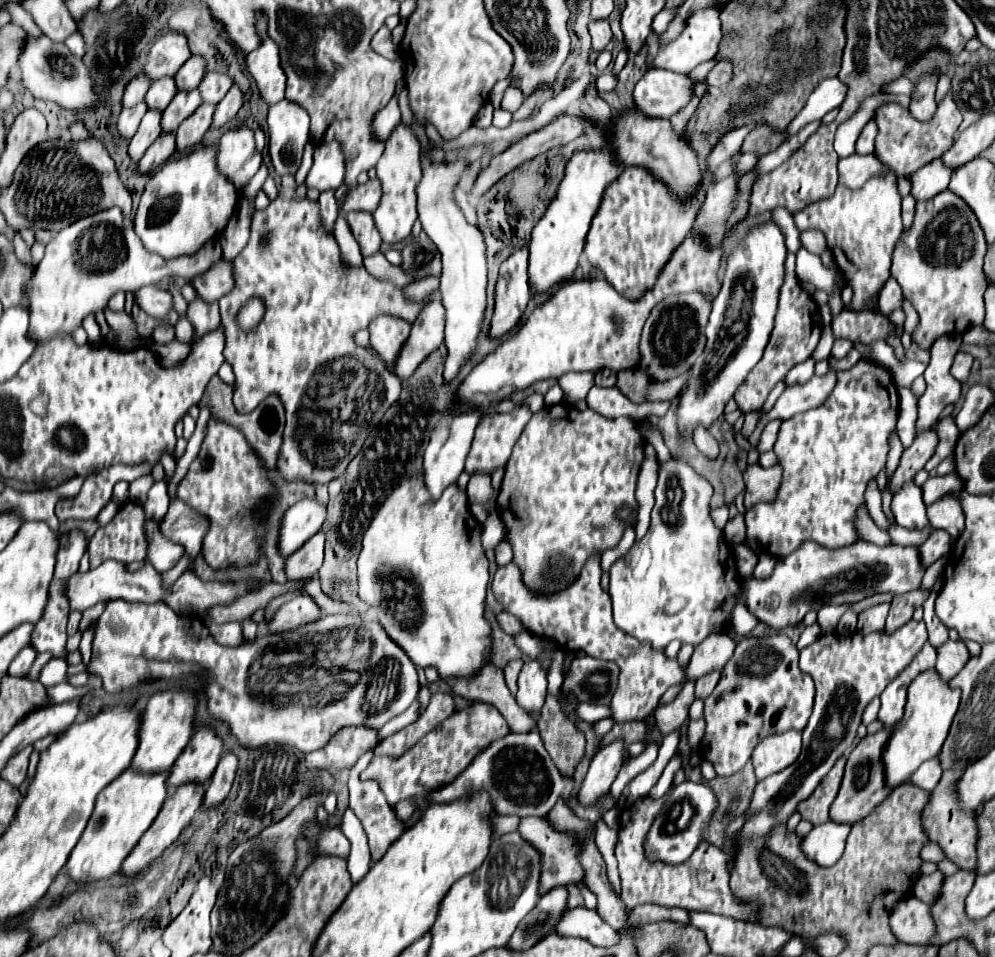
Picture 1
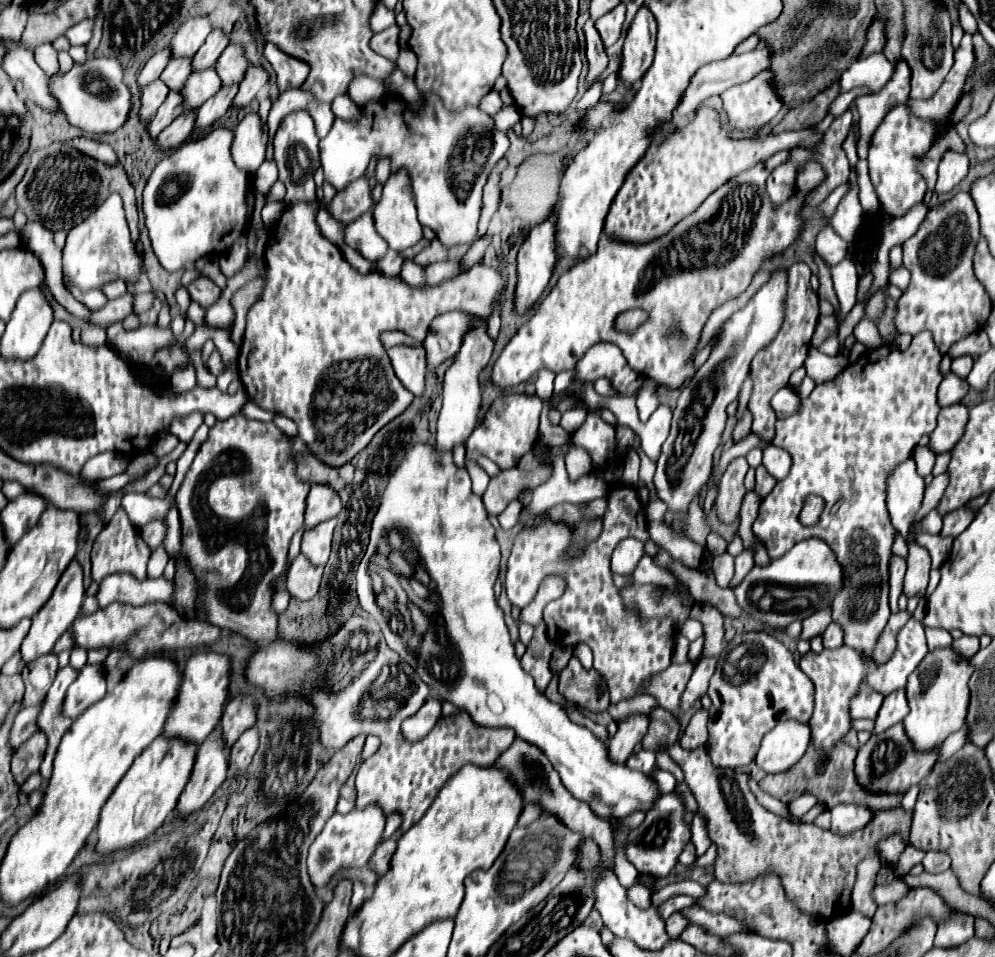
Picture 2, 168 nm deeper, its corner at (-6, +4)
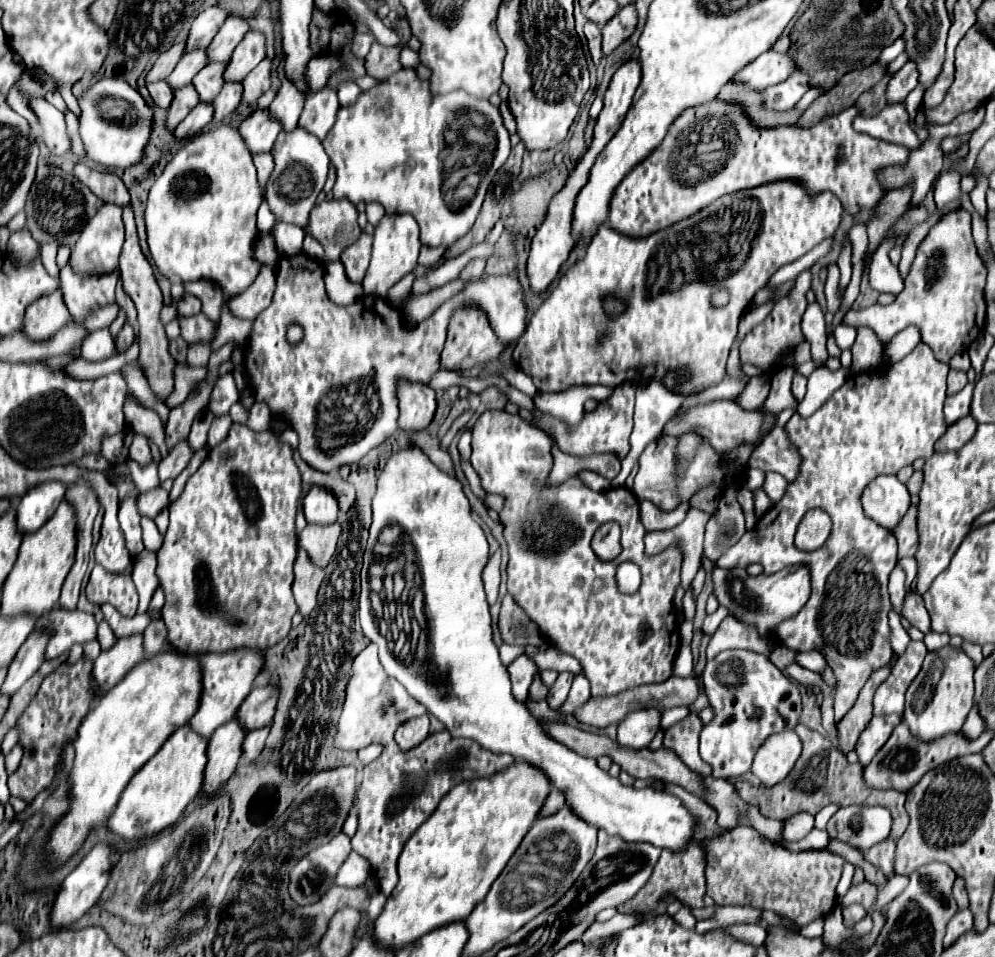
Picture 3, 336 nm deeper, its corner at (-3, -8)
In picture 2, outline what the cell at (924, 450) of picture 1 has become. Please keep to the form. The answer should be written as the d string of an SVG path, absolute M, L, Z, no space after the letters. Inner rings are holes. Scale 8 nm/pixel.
M964 403L944 407L938 415L938 427L932 431L928 447L934 453L950 451L964 435L966 423L968 423L968 407Z

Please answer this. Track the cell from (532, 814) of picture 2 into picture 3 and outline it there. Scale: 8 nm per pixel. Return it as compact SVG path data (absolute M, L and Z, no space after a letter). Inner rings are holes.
M551 789L551 793L547 795L547 799L545 799L545 803L543 803L537 819L543 819L543 817L547 817L547 815L553 815L553 813L557 813L557 811L563 809L563 807L565 807L563 793L557 791L557 789Z

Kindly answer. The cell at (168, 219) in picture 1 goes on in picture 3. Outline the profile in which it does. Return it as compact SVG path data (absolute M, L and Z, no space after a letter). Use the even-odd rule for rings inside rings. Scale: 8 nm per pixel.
M217 127L195 135L165 167L161 177L149 189L145 207L147 243L151 257L161 275L177 275L181 281L209 279L225 287L233 297L243 293L257 277L259 263L253 259L253 243L257 239L255 213L261 203L261 187L257 183L255 165L241 135L233 127Z

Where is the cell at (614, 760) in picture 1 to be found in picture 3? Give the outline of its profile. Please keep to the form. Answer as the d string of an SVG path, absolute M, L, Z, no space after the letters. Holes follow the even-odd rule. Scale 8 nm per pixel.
M639 709L629 713L617 727L617 743L629 749L647 747L659 731L659 717L661 711L657 709Z

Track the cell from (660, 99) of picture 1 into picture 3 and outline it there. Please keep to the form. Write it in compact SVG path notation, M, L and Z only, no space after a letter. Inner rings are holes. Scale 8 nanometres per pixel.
M765 51L761 53L753 63L745 65L737 75L735 83L745 85L749 89L763 91L769 85L785 81L795 69L793 59L787 53L775 53L775 51Z

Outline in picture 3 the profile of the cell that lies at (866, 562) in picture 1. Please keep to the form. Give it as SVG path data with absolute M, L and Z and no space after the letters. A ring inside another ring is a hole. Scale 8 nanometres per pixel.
M789 565L773 575L761 573L757 577L749 577L745 573L745 569L717 567L713 571L713 581L715 581L713 591L715 591L719 603L729 607L731 615L735 615L741 623L757 627L757 631L763 639L771 637L775 627L779 627L779 623L797 615L797 611L801 611L801 607L805 607L805 603L809 601L809 595L811 595L811 575L809 575L809 567L805 567L805 565Z

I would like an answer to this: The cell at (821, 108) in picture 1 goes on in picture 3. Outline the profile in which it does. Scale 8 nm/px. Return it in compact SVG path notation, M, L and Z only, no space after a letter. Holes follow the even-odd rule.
M897 39L895 43L891 43L889 47L885 47L883 51L881 51L881 55L879 55L879 63L891 63L899 53L903 53L903 39Z

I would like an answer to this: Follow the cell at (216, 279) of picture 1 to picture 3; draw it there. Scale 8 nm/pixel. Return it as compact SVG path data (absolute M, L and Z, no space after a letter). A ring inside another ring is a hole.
M185 293L181 297L181 301L177 303L177 309L179 309L179 315L181 317L191 317L191 315L197 315L201 313L201 301L189 293Z

